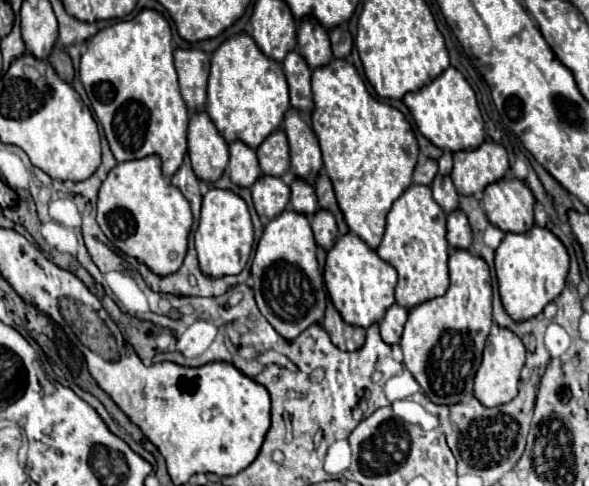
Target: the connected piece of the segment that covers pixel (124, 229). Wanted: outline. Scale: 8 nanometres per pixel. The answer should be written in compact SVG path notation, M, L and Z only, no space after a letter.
M149 155L145 159L117 163L117 167L113 171L109 171L107 179L103 181L103 185L99 189L97 223L117 253L133 257L139 263L145 263L155 275L171 275L181 267L181 263L185 259L187 237L189 237L189 231L193 225L193 215L191 215L189 201L181 195L181 191L177 187L173 187L163 177L161 159L157 155Z

